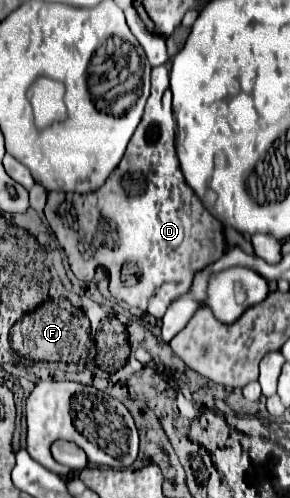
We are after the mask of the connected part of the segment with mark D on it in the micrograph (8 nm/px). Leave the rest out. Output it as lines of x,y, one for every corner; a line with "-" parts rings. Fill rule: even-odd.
170,90
162,94
160,106
168,104
166,108
150,110
148,114
148,104
142,116
142,122
138,124
126,154
118,168
110,174
106,184
90,194
90,204
98,208
98,216
102,220
114,224
116,228
116,238
108,240
102,234
102,252
98,252
98,266
104,266
110,276
110,294
116,300
126,302
128,306
136,306
140,310
146,310
150,296
154,294
156,288
160,288
166,282
186,282
192,284
192,278
196,272
206,268
218,258
200,258
204,254
204,248
222,248
222,224
204,208
200,198
194,194
194,190
186,184
184,174
180,170
180,162
176,156
174,148
174,136
176,136
176,120
172,116
170,108
172,96
-
148,182
156,182
154,190
148,188

